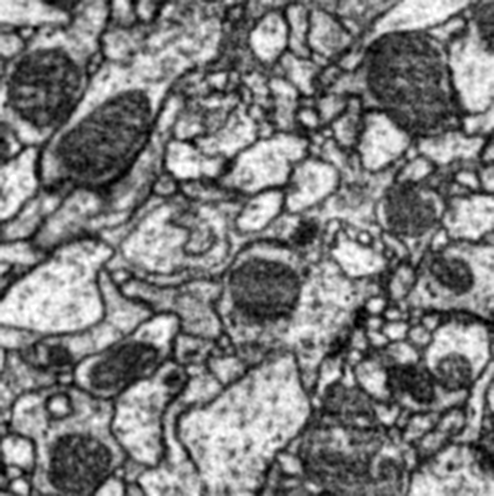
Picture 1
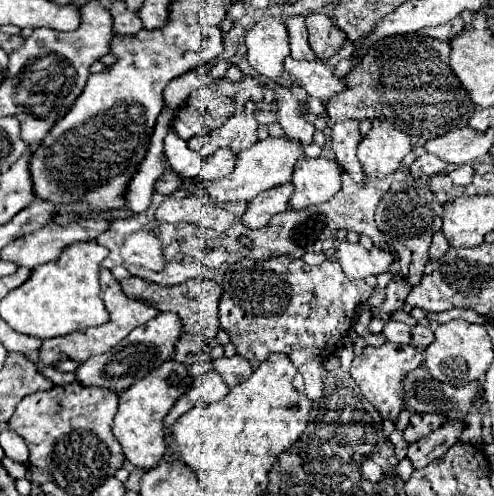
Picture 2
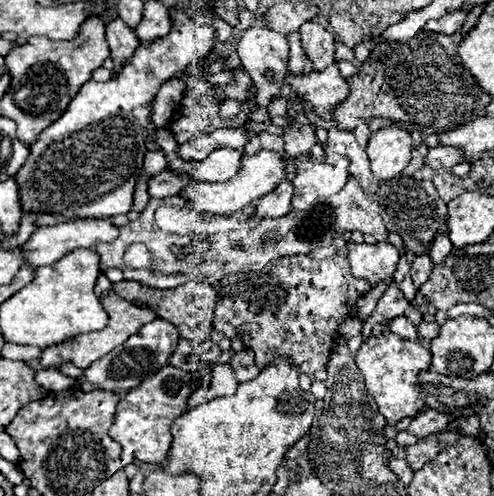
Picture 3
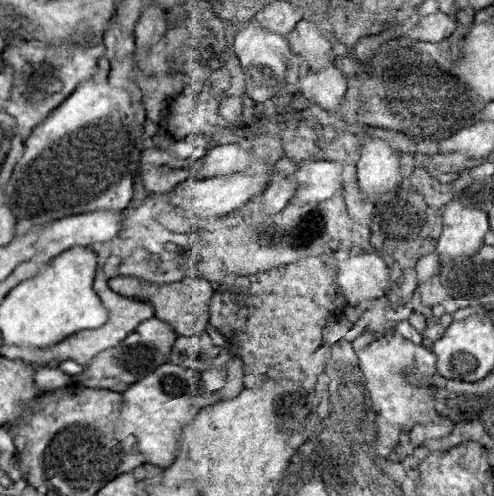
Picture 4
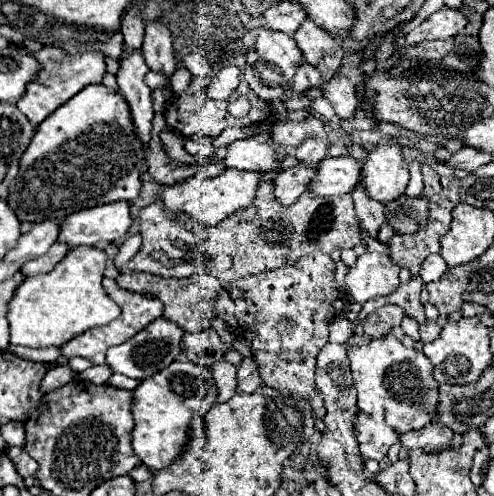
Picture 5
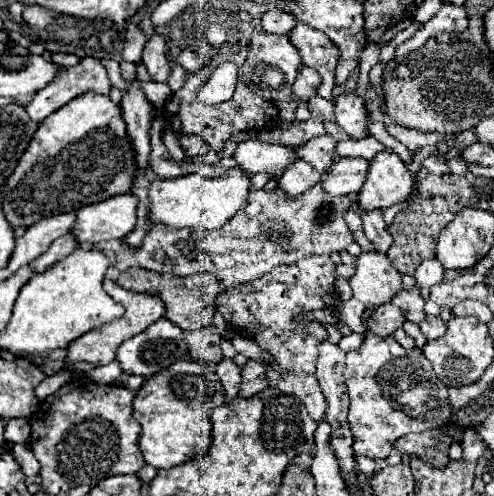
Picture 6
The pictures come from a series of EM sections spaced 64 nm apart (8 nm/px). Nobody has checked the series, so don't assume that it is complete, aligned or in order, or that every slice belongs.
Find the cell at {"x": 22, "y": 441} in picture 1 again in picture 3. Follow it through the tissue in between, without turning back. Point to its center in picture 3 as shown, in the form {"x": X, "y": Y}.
{"x": 7, "y": 449}

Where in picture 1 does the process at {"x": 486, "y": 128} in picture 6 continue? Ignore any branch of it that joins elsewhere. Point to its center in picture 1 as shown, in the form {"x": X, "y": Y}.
{"x": 453, "y": 146}

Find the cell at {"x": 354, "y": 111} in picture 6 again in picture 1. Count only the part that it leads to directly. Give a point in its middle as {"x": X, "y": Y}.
{"x": 301, "y": 71}

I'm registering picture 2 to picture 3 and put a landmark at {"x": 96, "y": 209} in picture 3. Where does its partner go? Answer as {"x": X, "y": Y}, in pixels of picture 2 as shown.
{"x": 101, "y": 203}

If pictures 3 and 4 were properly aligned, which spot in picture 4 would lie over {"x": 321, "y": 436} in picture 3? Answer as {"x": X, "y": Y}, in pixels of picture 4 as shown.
{"x": 324, "y": 439}

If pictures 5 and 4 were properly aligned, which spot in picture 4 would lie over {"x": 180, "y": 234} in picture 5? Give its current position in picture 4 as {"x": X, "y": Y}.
{"x": 172, "y": 237}

